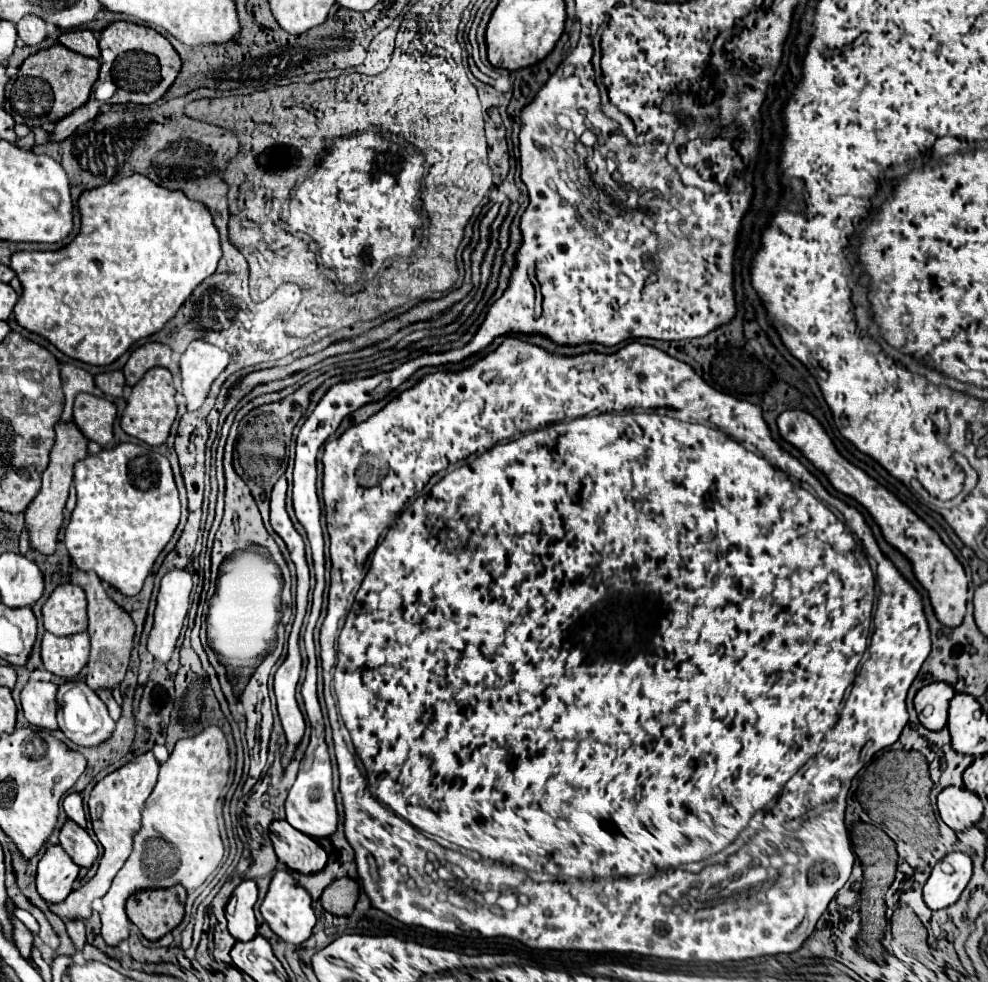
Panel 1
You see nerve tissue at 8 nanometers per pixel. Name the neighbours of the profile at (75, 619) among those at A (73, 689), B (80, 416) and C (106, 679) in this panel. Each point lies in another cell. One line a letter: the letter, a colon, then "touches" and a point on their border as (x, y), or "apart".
A: apart
B: apart
C: touches (86, 601)

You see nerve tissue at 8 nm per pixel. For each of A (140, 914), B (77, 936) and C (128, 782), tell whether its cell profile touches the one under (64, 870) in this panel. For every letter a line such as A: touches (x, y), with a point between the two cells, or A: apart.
A: apart
B: apart
C: touches (62, 900)

